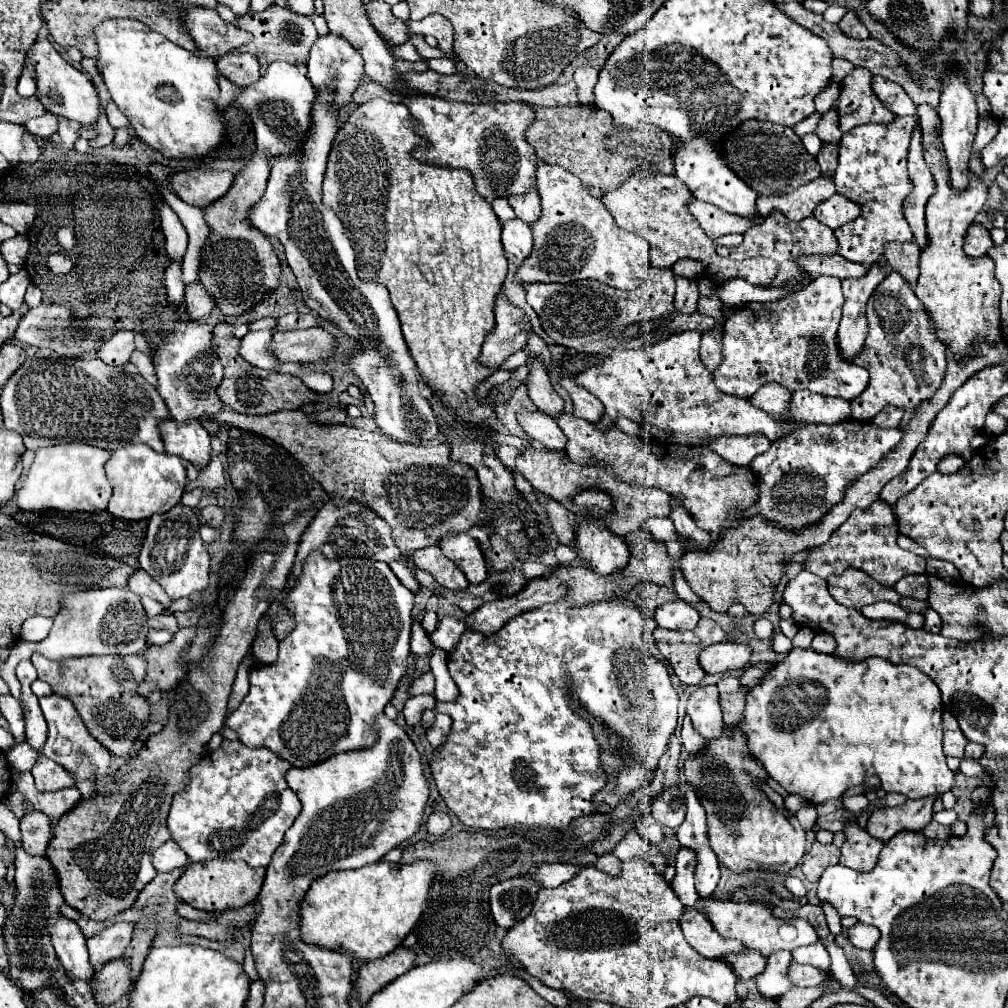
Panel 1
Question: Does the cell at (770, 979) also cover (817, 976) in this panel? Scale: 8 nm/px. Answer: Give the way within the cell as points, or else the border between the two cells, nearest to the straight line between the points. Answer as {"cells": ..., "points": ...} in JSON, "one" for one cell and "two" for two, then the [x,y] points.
{"cells":"two","points":[[794,961],[789,966],[788,975],[790,976],[790,979],[798,987]]}

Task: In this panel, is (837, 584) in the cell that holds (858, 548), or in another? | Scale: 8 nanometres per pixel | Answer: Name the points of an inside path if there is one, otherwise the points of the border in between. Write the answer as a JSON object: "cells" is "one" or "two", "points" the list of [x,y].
{"cells":"two","points":[[826,579],[830,575],[841,575],[845,570],[853,568],[853,570],[864,571],[865,574],[873,577],[881,586],[894,587]]}

